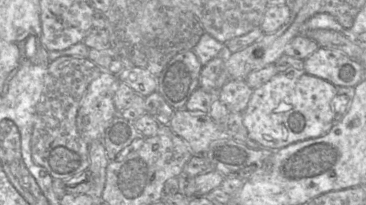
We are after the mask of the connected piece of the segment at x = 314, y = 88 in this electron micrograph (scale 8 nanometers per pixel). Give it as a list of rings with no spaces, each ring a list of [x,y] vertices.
[[[289,69],[278,73],[253,90],[243,112],[248,138],[266,149],[279,150],[295,142],[324,136],[335,124],[332,101],[337,95],[333,84],[304,71]]]

